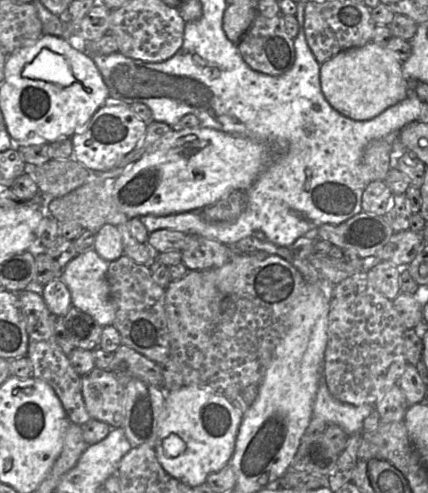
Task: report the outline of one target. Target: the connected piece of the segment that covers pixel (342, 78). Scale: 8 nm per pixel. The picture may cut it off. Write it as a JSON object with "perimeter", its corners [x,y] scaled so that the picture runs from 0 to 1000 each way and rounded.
{"perimeter":[[[874,85],[799,103],[748,134],[752,189],[797,233],[829,245],[864,243],[951,197],[939,128],[921,108]]]}

